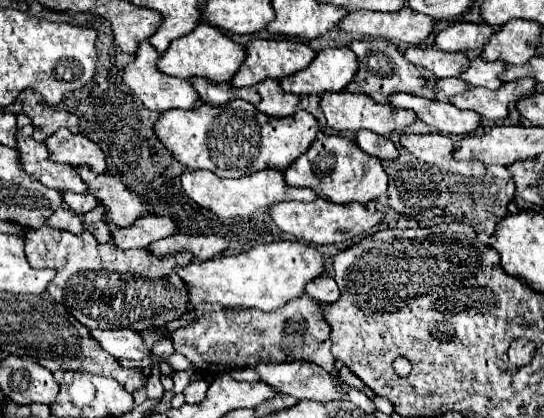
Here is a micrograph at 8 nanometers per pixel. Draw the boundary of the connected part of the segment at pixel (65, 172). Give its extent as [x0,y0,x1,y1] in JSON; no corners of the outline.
[18,125,88,193]

